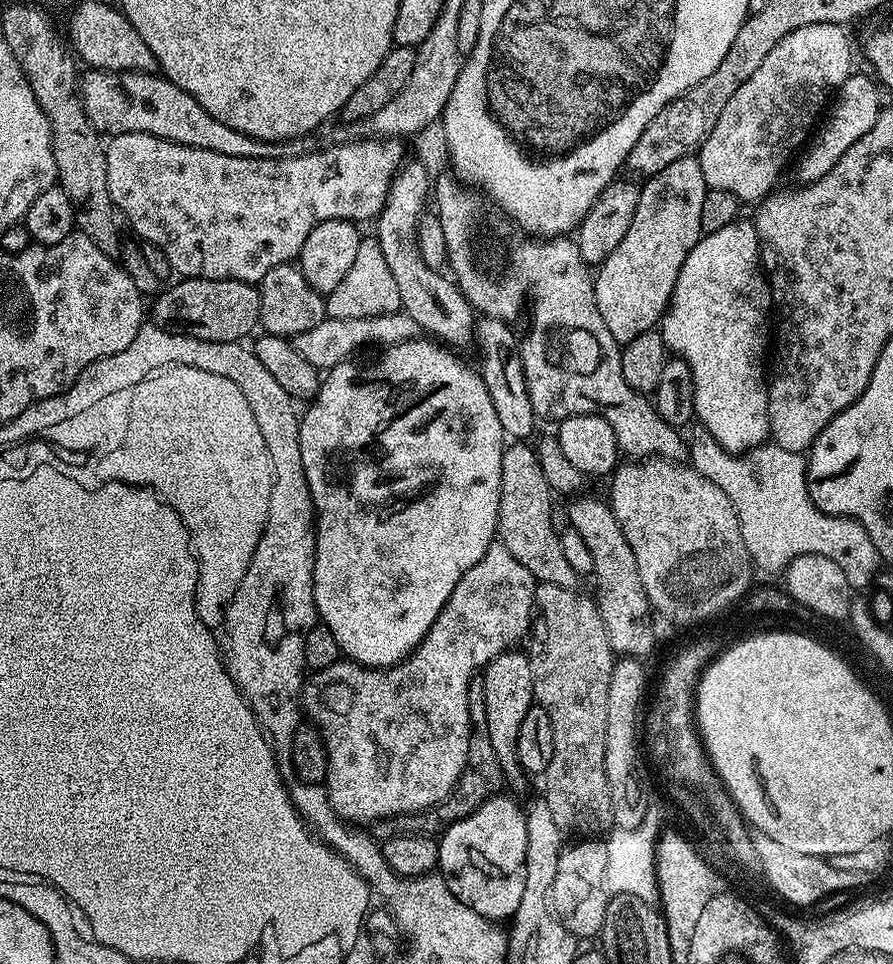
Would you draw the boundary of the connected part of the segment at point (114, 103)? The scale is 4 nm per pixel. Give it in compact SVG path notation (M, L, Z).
M88 70L79 77L80 101L86 110L86 118L101 134L109 137L118 134L150 134L182 146L198 150L214 150L214 154L227 154L230 158L258 158L281 160L287 156L305 156L313 151L311 139L281 140L269 142L250 138L242 130L233 130L226 122L218 122L214 114L206 114L202 106L186 90L174 86L156 72L102 72Z

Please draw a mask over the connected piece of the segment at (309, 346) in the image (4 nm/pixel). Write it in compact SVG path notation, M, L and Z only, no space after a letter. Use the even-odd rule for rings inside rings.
M401 310L378 318L350 318L349 320L326 318L322 322L318 322L318 326L314 326L310 330L302 330L302 334L291 337L290 343L295 352L302 354L302 358L306 358L306 362L310 362L310 366L327 370L335 364L345 363L351 357L348 355L355 348L362 347L363 344L391 346L417 339L420 335L418 322L414 322L414 318L410 318Z

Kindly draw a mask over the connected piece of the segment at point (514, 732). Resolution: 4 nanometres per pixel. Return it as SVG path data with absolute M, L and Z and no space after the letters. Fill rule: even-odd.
M509 650L498 654L482 670L482 707L486 710L486 730L490 734L490 746L494 746L494 754L498 754L498 762L502 766L502 774L509 785L520 788L526 781L524 767L518 762L518 729L526 718L526 710L534 706L532 687L532 661L527 651Z

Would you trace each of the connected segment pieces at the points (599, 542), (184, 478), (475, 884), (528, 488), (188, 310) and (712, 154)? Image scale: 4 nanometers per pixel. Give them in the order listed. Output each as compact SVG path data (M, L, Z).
M576 494L567 501L568 523L582 534L590 554L594 554L594 599L606 626L606 638L617 657L645 658L656 644L656 632L652 629L654 609L642 586L642 578L638 578L634 550L630 550L630 542L626 542L626 534L622 534L622 526L618 526L618 518L614 518L611 503L588 495Z
M174 364L152 373L134 386L126 386L125 392L117 392L115 396L109 396L108 400L101 401L96 405L96 408L88 409L88 412L82 412L79 417L63 420L61 424L49 429L50 436L56 436L58 442L64 442L68 446L84 446L82 438L78 438L78 434L72 434L72 428L78 428L80 424L84 424L86 428L90 428L90 432L86 432L86 434L90 434L90 444L98 444L98 442L106 440L106 436L108 436L106 432L110 432L112 426L116 430L116 418L120 418L124 424L128 418L128 428L130 428L128 430L128 468L126 468L124 478L140 480L140 484L156 484L156 488L160 488L160 492L164 492L164 496L168 496L168 500L172 500L172 504L176 504L176 508L180 508L180 512L184 512L188 538L192 541L192 551L196 553L196 562L200 566L198 586L196 587L196 613L207 628L219 629L224 623L230 602L236 596L238 586L242 586L242 578L246 578L250 558L254 558L254 550L258 550L258 542L262 538L270 514L272 463L270 462L270 450L266 450L266 438L262 438L262 430L258 430L258 418L254 418L254 410L250 410L250 402L246 402L242 390L238 390L238 386L234 386L234 382L230 382L230 378L222 378L222 374L210 374L210 370L205 368L195 368L189 364Z
M497 794L491 796L485 804L478 806L478 810L474 814L470 814L466 818L456 820L443 829L442 835L439 837L440 845L440 863L438 865L439 875L444 877L446 886L450 890L450 894L454 894L454 898L458 898L458 902L462 902L462 906L470 906L470 910L474 910L474 914L482 914L488 920L497 922L507 921L518 910L518 902L522 902L522 886L526 882L526 822L524 821L525 813L519 808L510 797L505 794Z
M528 442L509 443L502 454L502 486L496 523L499 543L504 544L526 570L530 570L533 580L576 588L578 577L562 555L560 533L554 530L554 522L550 522L553 503L554 493L546 482L546 474L542 474L542 466L538 466L535 447Z
M201 276L177 281L177 284L169 283L151 301L150 316L157 326L174 334L223 344L235 344L243 341L243 336L253 335L252 327L255 329L260 322L260 290L255 283L246 280L211 280Z
M830 22L798 26L798 30L786 34L786 38L782 38L782 42L766 54L762 66L758 66L758 70L754 70L742 86L738 86L734 98L726 102L726 110L722 110L718 122L714 122L714 130L710 130L698 153L702 178L706 178L709 188L726 190L726 194L734 194L741 202L760 202L777 187L776 179L787 166L788 159L789 164L793 159L792 151L809 139L830 101L840 91L846 78L853 75L852 48L844 31L841 25Z

